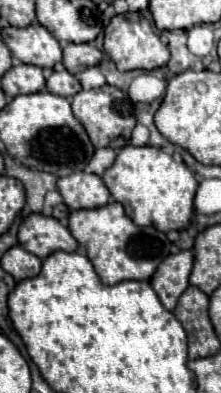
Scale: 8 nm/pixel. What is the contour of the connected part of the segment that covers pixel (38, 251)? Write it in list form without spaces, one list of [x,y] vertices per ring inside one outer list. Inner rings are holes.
[[[30,214],[22,220],[18,230],[18,242],[24,250],[38,258],[46,258],[52,252],[74,252],[78,248],[76,238],[56,218],[44,214]]]

